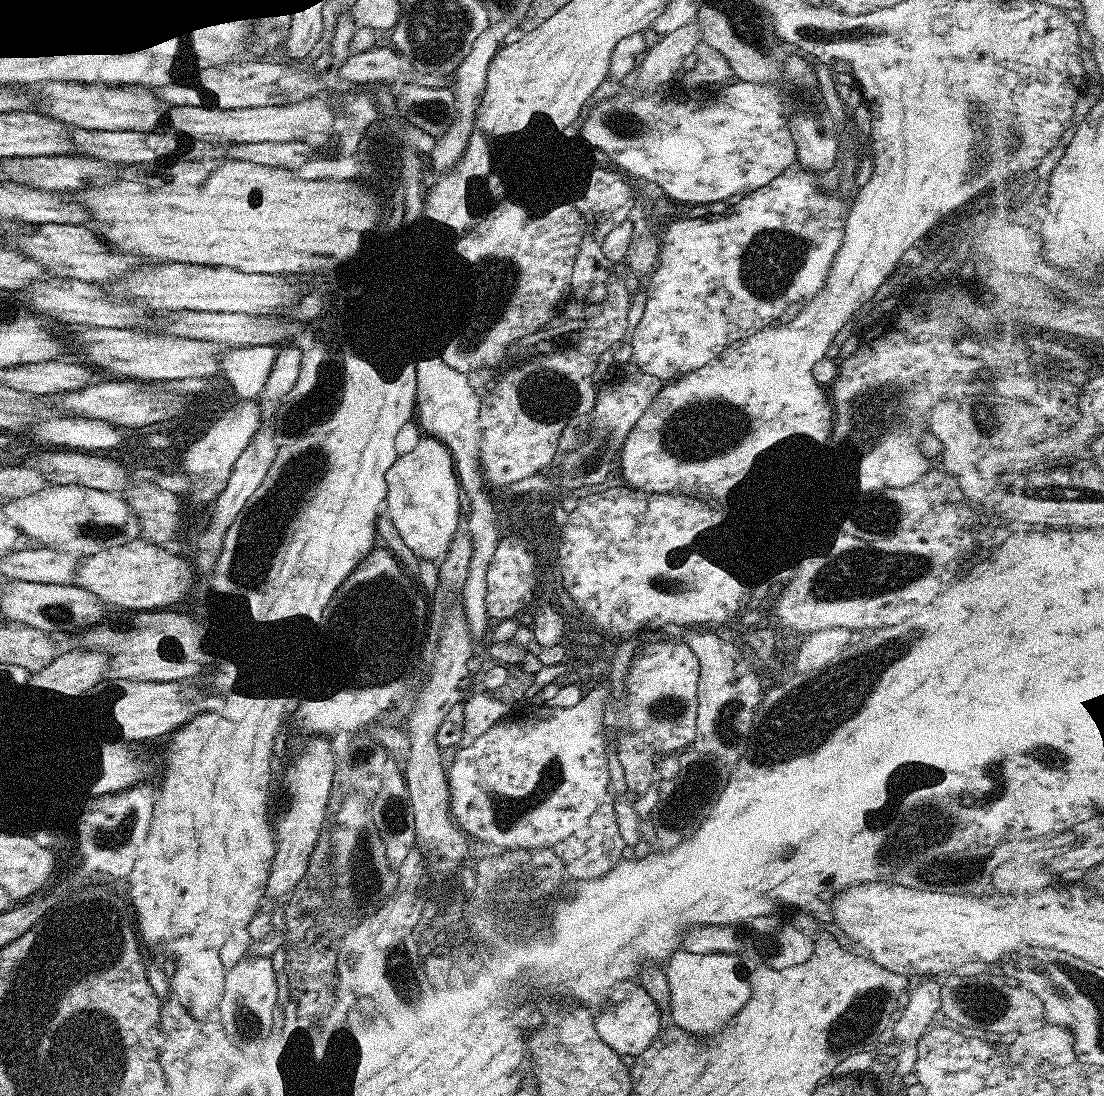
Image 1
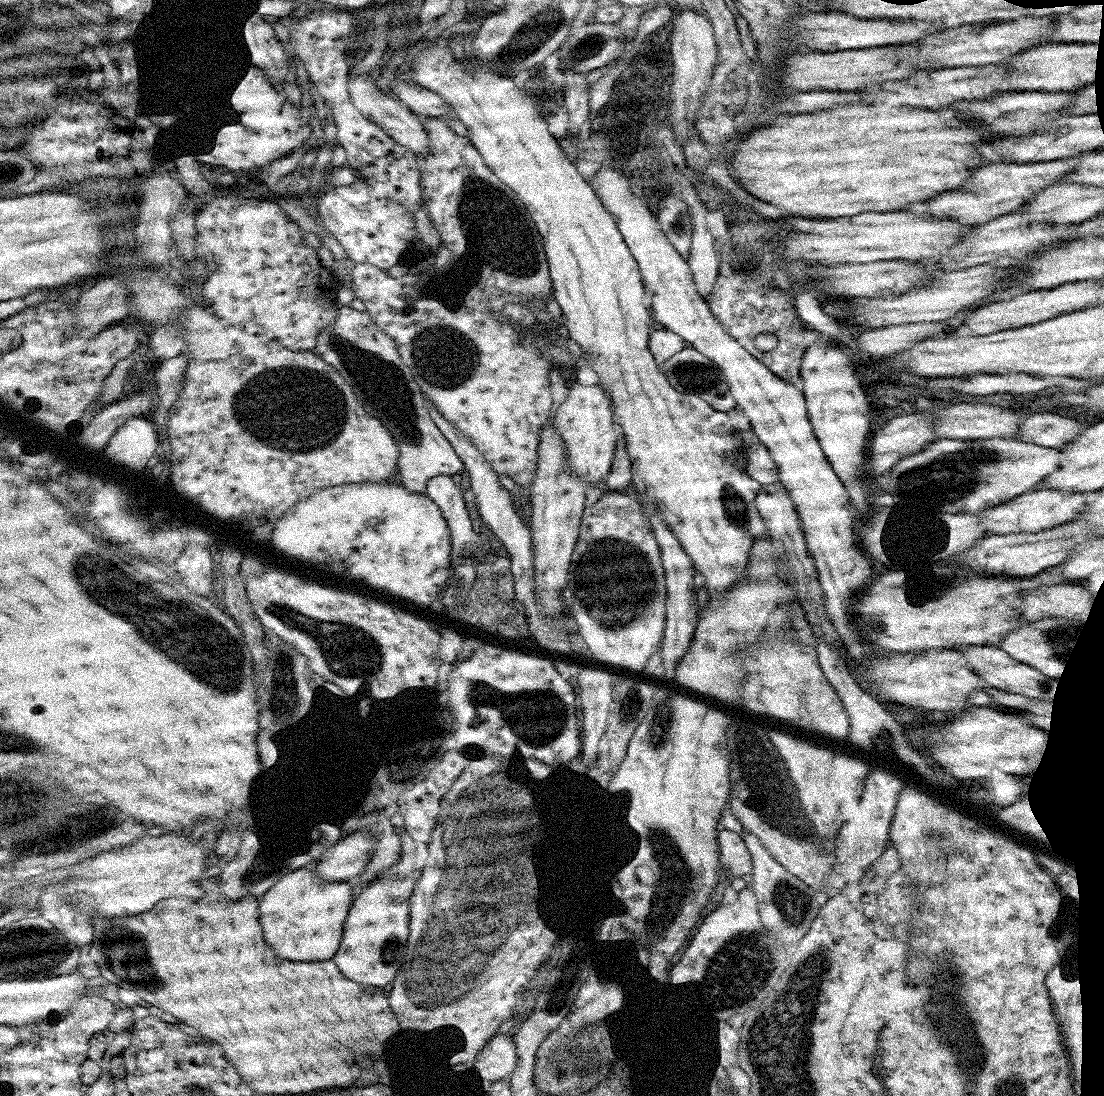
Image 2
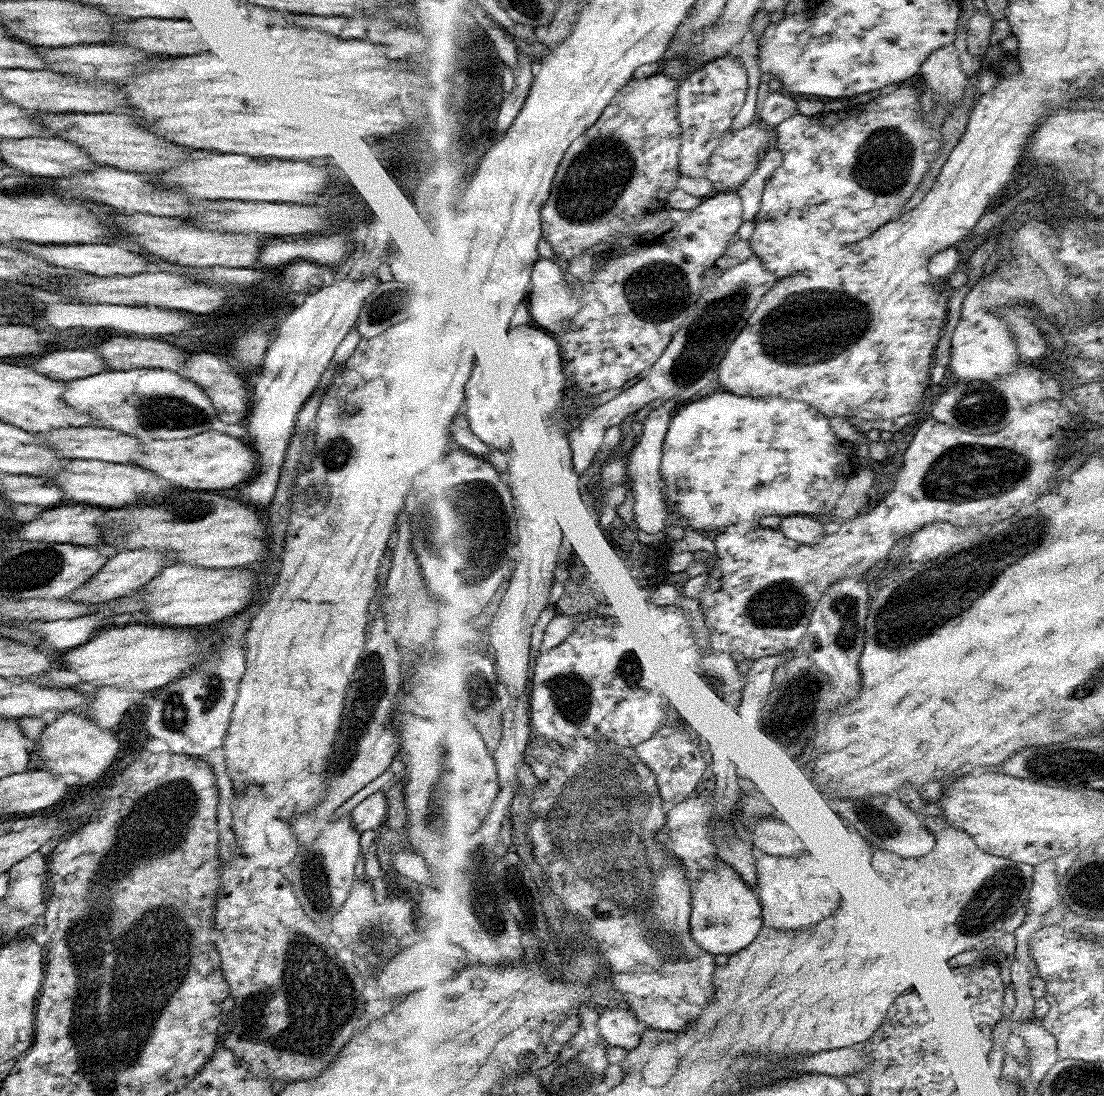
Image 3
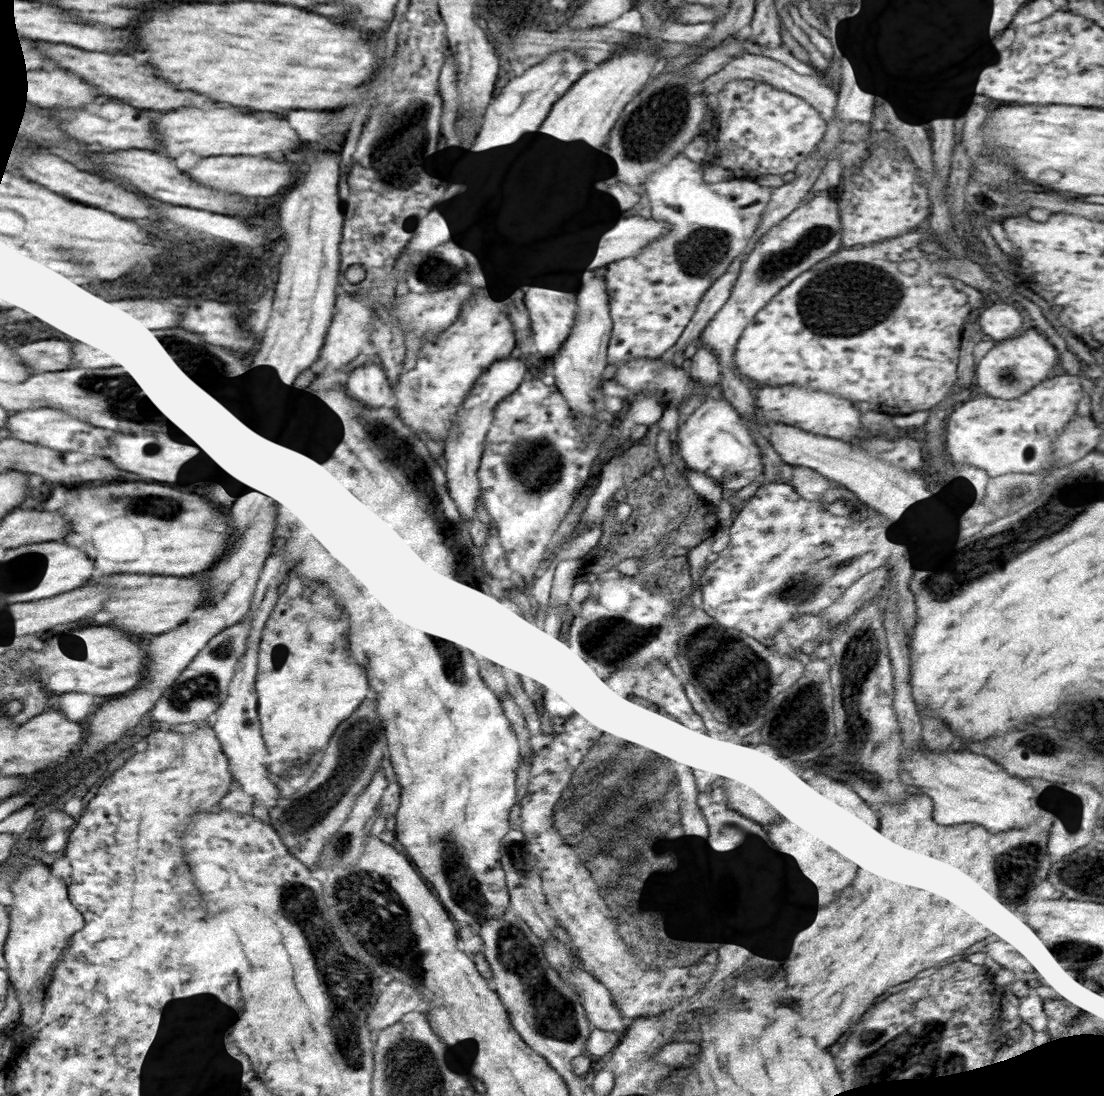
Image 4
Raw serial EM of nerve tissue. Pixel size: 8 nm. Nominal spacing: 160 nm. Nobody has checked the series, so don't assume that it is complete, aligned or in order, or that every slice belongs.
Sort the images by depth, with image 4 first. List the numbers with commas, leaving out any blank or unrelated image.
4, 2, 3, 1

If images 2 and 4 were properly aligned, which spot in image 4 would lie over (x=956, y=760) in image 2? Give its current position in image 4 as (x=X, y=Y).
(x=157, y=673)

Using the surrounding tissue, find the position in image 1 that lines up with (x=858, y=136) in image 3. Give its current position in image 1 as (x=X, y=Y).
(x=736, y=238)

